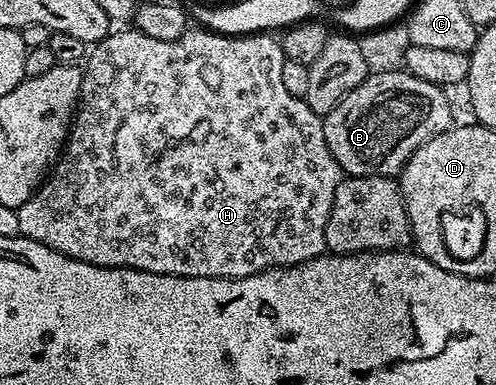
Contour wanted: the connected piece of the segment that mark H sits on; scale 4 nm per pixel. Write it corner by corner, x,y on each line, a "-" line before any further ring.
123,27
118,31
108,33
106,39
99,41
90,50
85,61
83,72
82,97
79,100
78,112
75,114
74,122
70,128
70,134
66,140
62,154
55,162
49,176
39,186
30,199
17,209
19,215
18,232
30,241
41,243
61,255
69,255
78,261
84,261
90,265
100,265
110,269
140,269
150,273
161,275
177,275
178,277
248,277
263,273
267,269
285,269
289,265
305,263
314,257
324,256
327,244
325,243
325,223
329,223
329,211
333,207
333,195
337,195
337,187
345,176
342,167
333,159
329,151
329,143
325,143
325,131
323,130
323,118
311,110
306,100
297,95
289,95
285,88
285,79
281,75
281,67
285,60
283,46
278,40
275,41
271,35
228,35
216,33
206,27
195,27
183,34
180,41
166,41
165,39
153,39
145,35
140,29
134,27

